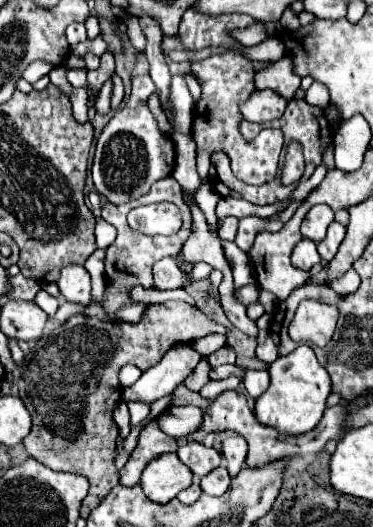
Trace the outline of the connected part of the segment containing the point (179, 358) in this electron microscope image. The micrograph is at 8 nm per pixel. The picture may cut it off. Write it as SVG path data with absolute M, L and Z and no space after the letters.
M191 343L173 345L157 365L141 375L141 379L133 387L123 389L123 395L125 399L141 399L149 403L171 395L175 387L183 383L183 379L197 367L199 361L201 355L193 349Z

